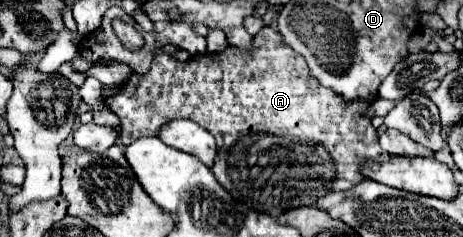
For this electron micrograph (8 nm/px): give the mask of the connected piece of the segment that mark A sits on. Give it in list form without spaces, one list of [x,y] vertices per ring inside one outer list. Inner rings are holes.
[[[265,26],[257,32],[255,40],[253,40],[255,48],[253,52],[239,52],[239,48],[235,46],[227,46],[223,52],[217,52],[217,54],[201,54],[201,56],[191,56],[189,60],[185,62],[179,62],[175,60],[171,54],[157,54],[153,58],[153,66],[147,74],[131,74],[131,78],[127,80],[125,88],[121,88],[119,94],[111,96],[105,100],[105,104],[121,118],[121,140],[125,146],[129,146],[131,142],[135,142],[137,138],[143,138],[143,136],[155,136],[159,132],[159,128],[163,128],[167,122],[171,120],[177,120],[177,118],[189,118],[193,122],[197,122],[199,126],[203,126],[207,132],[213,134],[215,142],[217,142],[217,158],[215,158],[215,164],[213,164],[213,174],[215,178],[219,180],[219,184],[223,188],[227,188],[227,192],[239,200],[241,204],[247,204],[251,210],[257,210],[261,214],[269,214],[273,218],[281,216],[285,210],[291,210],[291,208],[297,208],[297,206],[309,206],[313,204],[319,196],[327,194],[327,192],[333,192],[333,190],[349,190],[353,188],[355,184],[359,184],[363,180],[363,176],[359,174],[359,166],[367,160],[389,160],[389,154],[379,146],[379,136],[377,136],[377,130],[373,128],[371,124],[371,118],[365,114],[367,108],[373,104],[373,100],[353,100],[353,102],[345,102],[341,100],[341,96],[337,92],[333,92],[331,88],[325,88],[325,86],[319,86],[319,88],[309,88],[307,86],[307,80],[311,78],[311,72],[307,68],[307,62],[303,60],[301,54],[297,54],[293,48],[289,48],[277,30]]]

